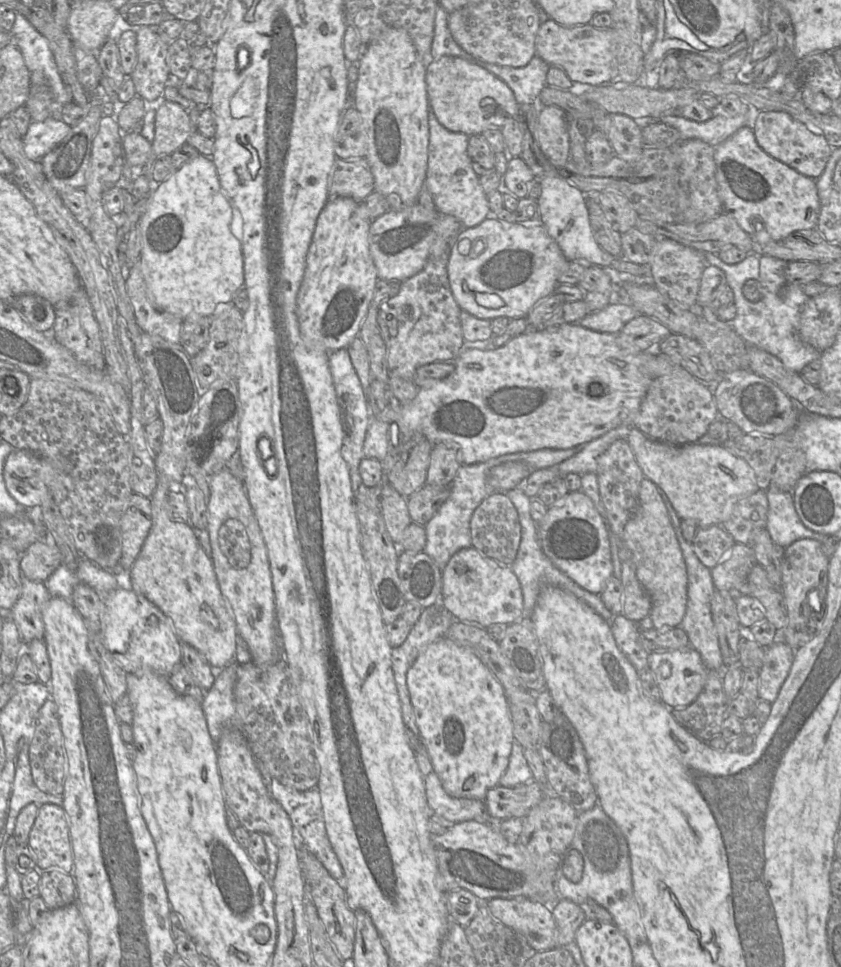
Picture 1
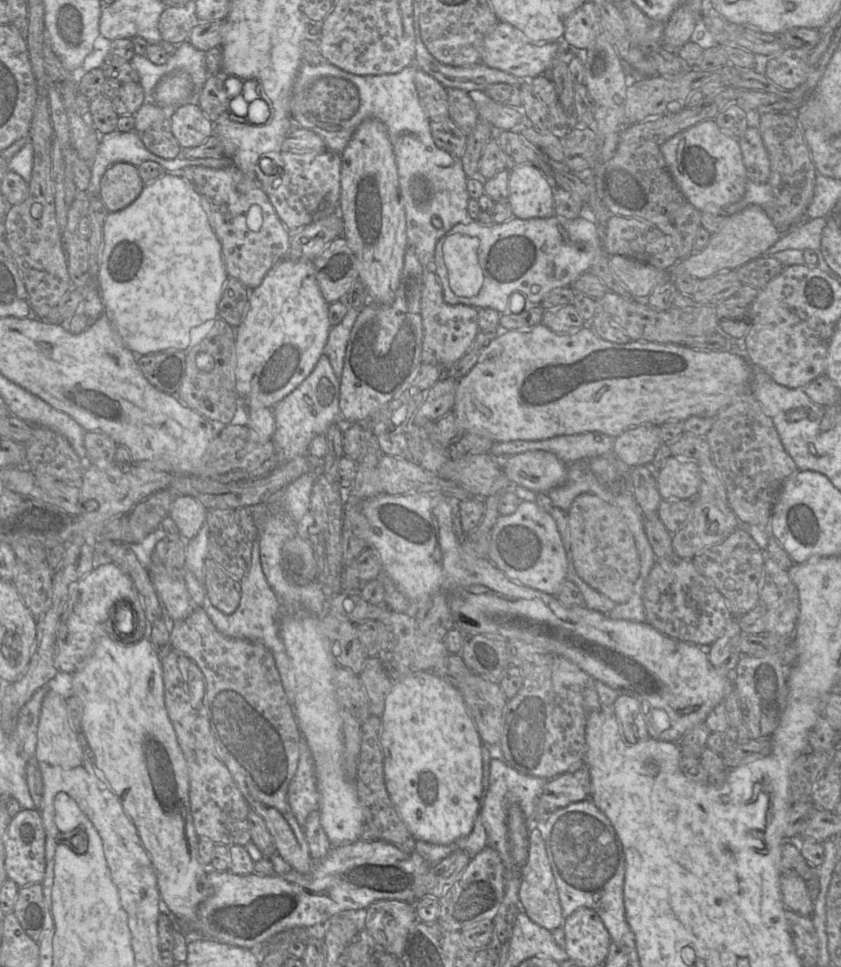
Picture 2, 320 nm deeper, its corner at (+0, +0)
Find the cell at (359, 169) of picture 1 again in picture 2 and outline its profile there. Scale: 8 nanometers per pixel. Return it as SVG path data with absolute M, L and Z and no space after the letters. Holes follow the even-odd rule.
M329 149L306 153L280 151L280 157L283 166L273 158L261 160L256 165L256 181L267 194L278 217L290 232L338 212L342 165L340 154Z

